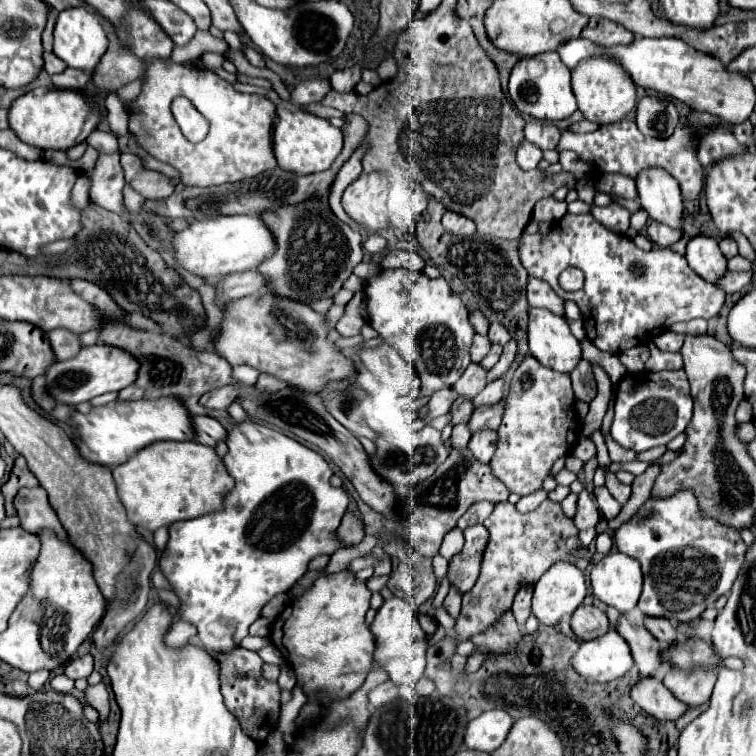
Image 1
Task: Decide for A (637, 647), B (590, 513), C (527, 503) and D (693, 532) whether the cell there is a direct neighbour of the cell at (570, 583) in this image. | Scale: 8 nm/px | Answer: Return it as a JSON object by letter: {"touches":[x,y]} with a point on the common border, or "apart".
{"A":"apart","B":"apart","C":"apart","D":"apart"}

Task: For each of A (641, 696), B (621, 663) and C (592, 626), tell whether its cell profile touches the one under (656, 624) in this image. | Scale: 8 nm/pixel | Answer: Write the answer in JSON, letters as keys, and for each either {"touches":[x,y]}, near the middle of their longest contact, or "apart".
{"A":"apart","B":"apart","C":"apart"}

